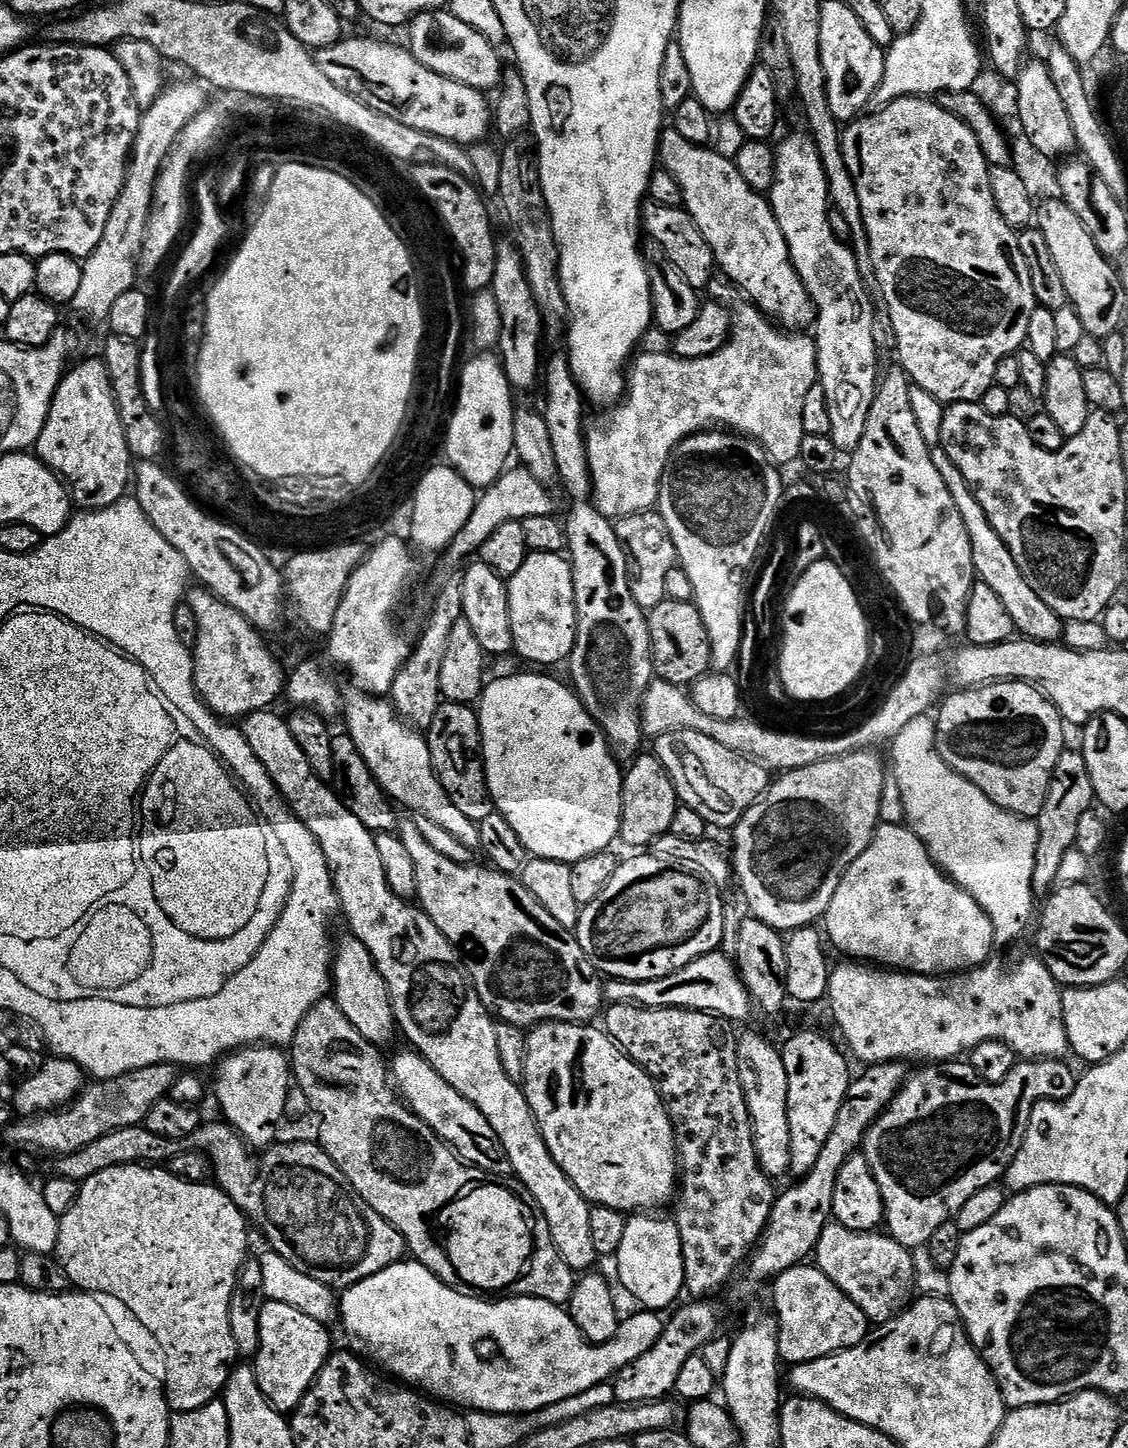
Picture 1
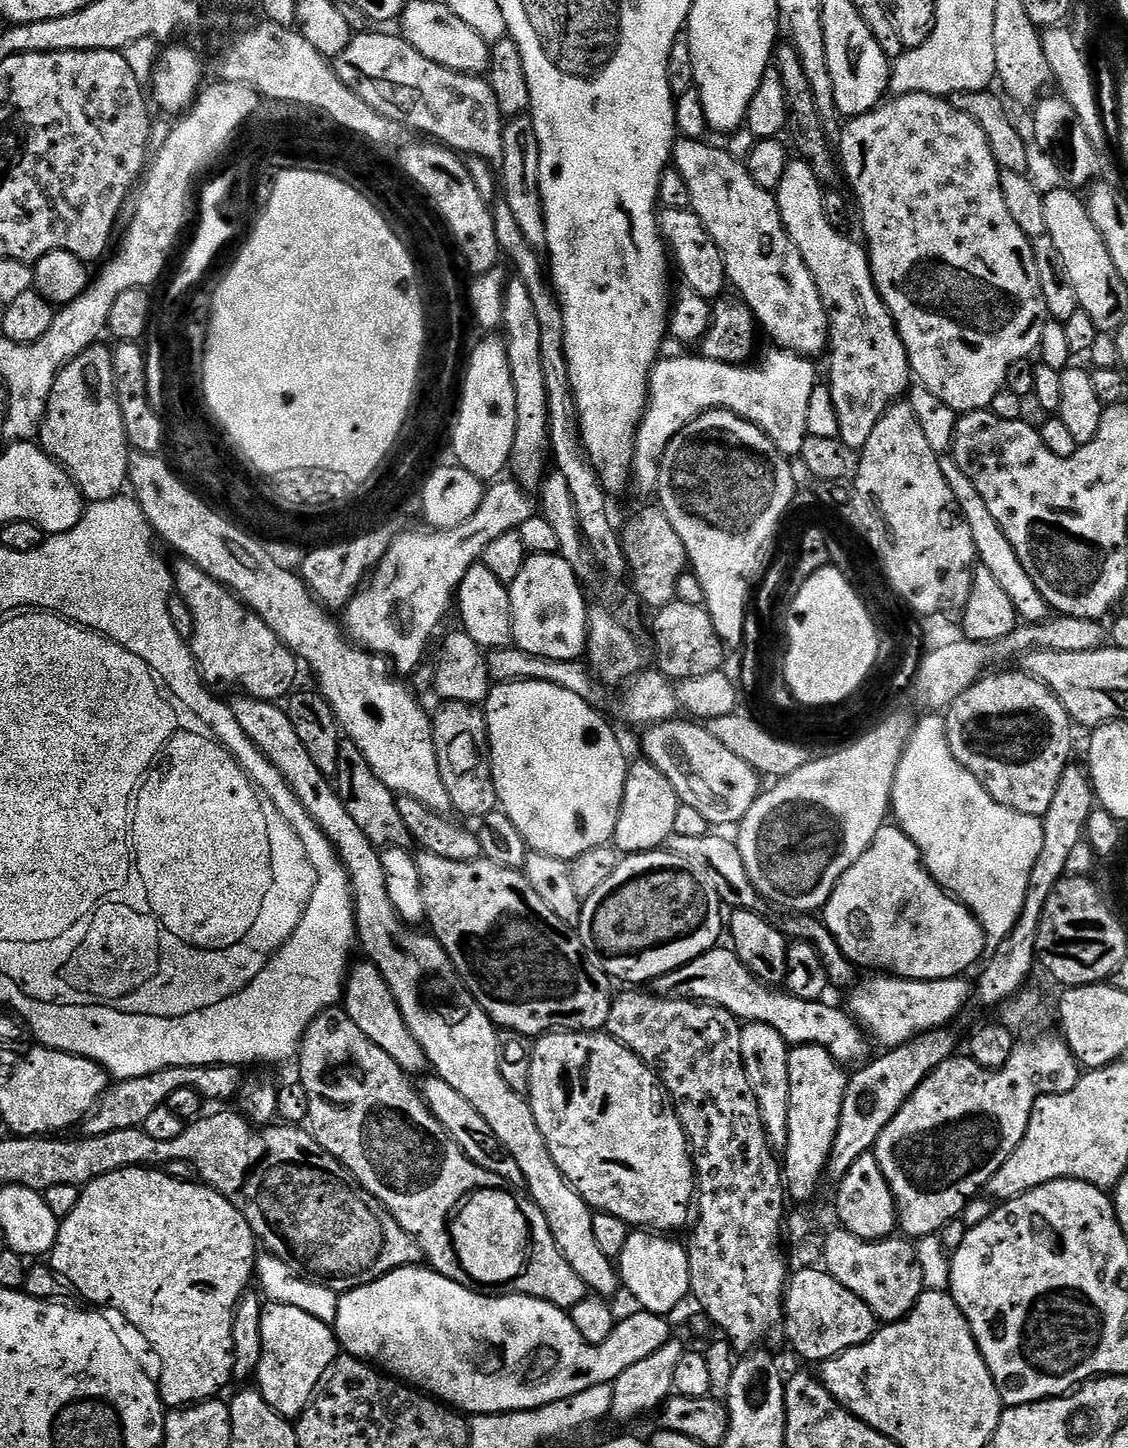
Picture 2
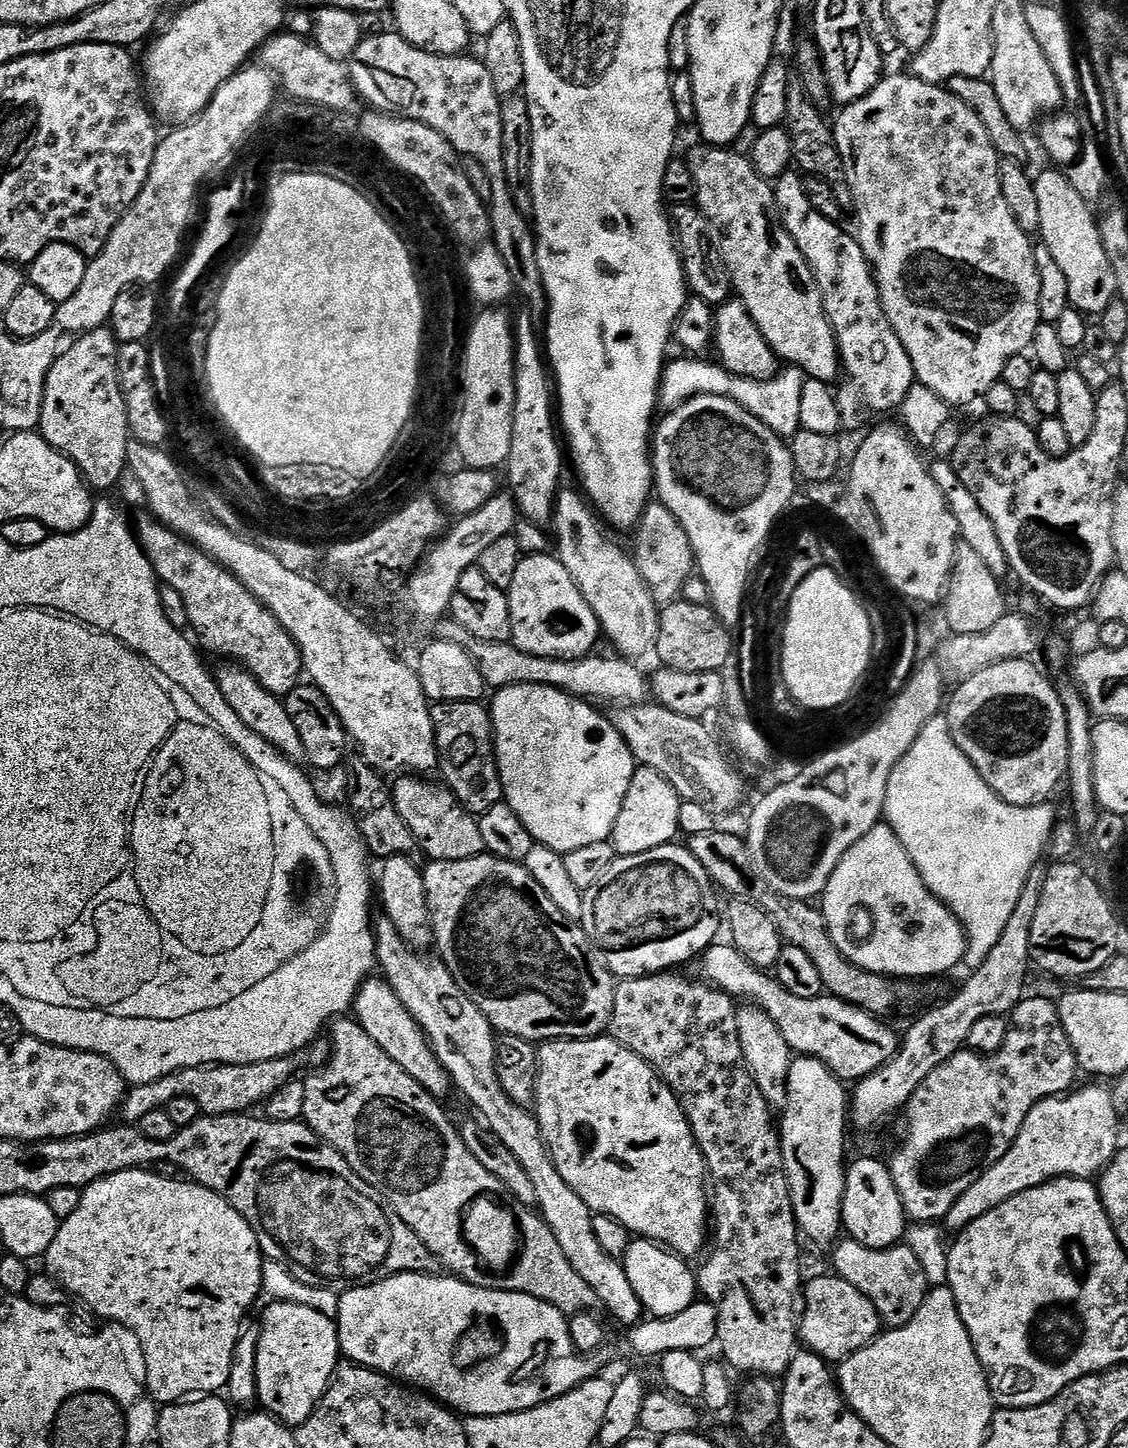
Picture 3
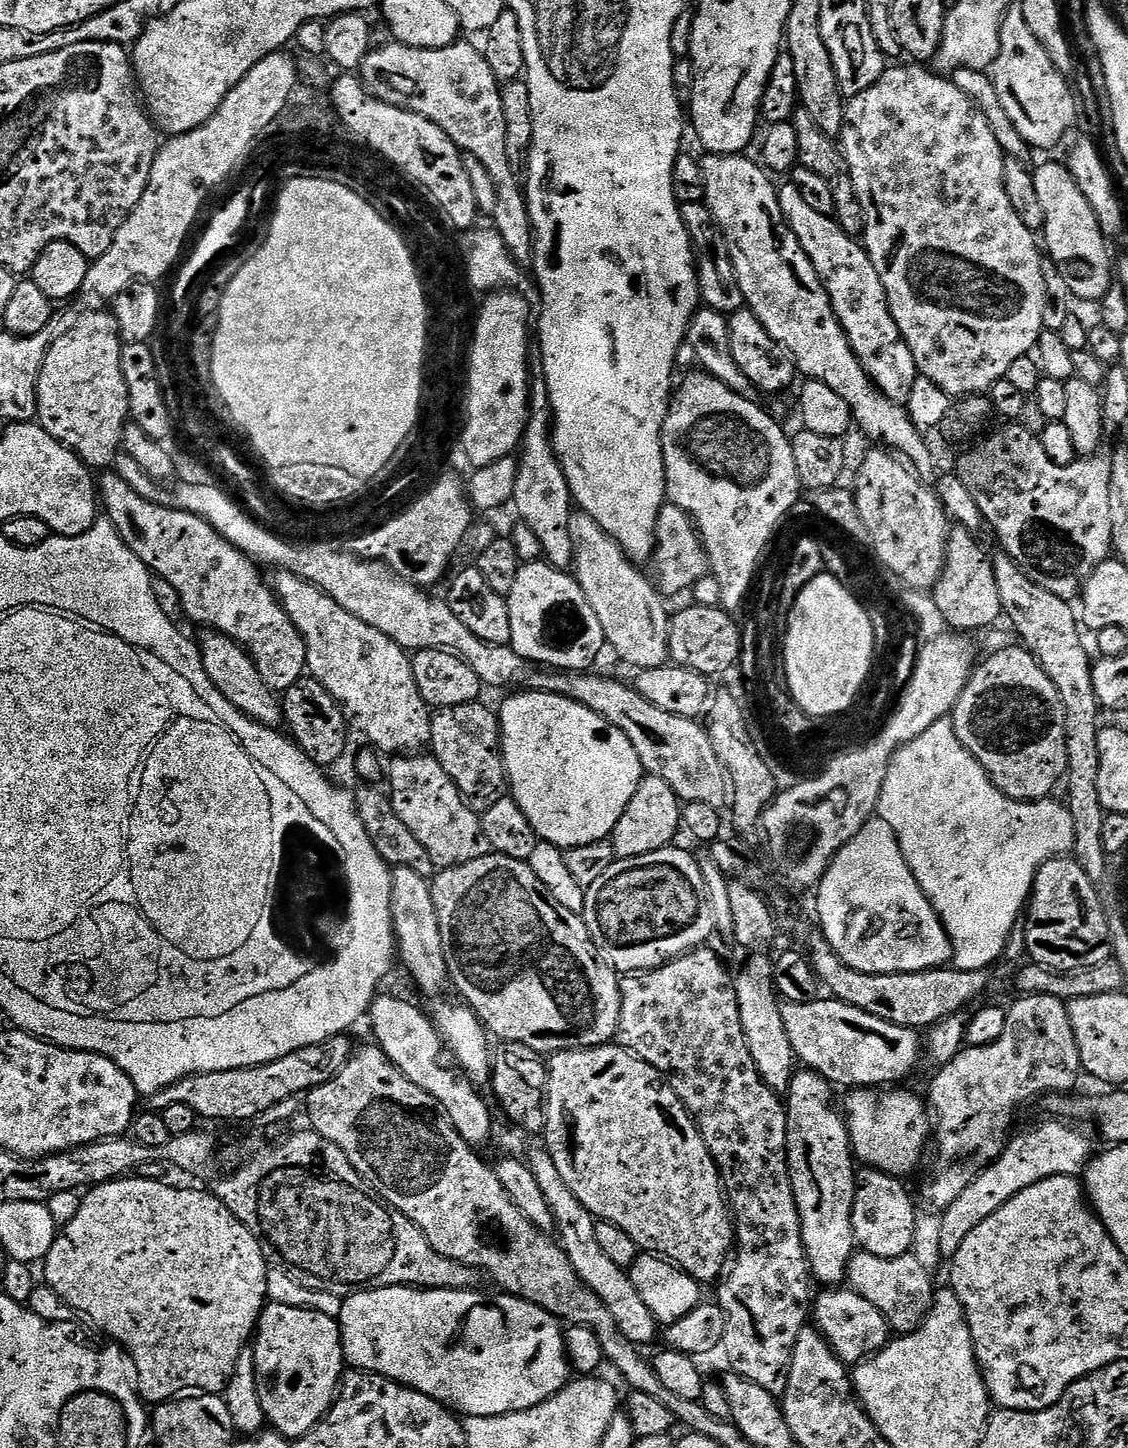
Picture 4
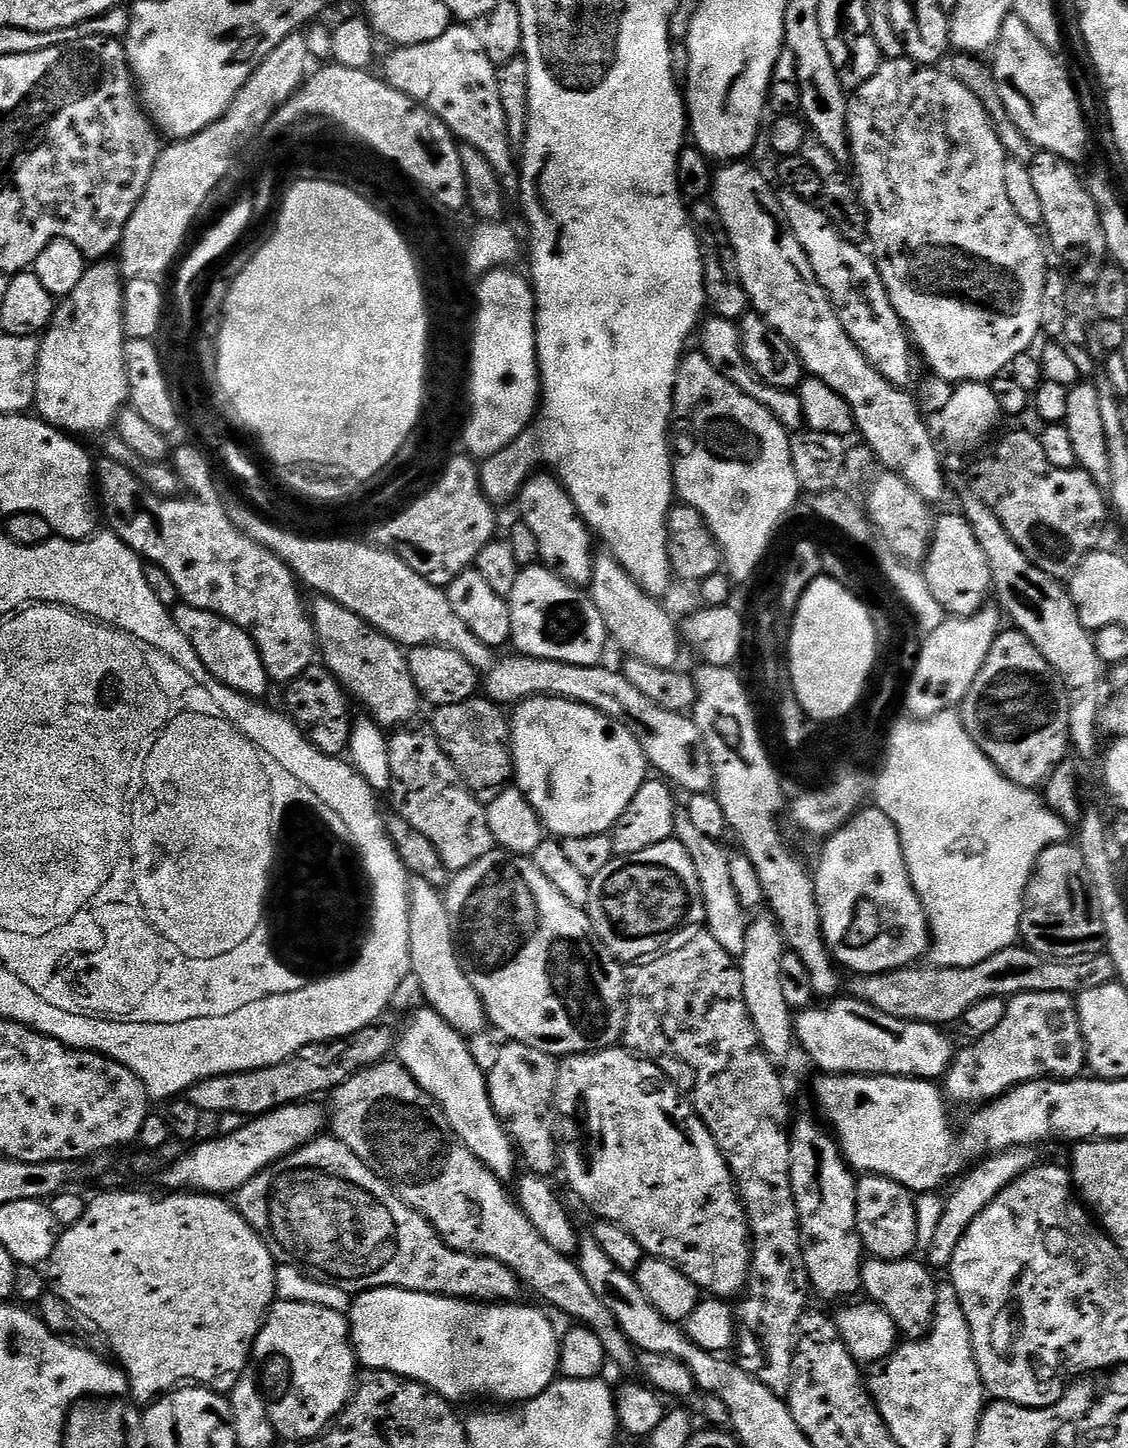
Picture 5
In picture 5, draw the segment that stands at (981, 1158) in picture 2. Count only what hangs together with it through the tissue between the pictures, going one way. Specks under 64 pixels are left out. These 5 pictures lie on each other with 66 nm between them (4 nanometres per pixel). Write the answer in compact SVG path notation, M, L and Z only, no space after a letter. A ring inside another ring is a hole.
M1027 992L1007 1001L1002 1022L998 1022L998 1026L994 1026L990 1034L968 1042L961 1052L959 1049L953 1055L952 1064L946 1073L946 1096L952 1102L957 1100L960 1104L983 1106L989 1100L997 1100L1018 1084L1031 1080L1075 1080L1085 1068L1084 1035L1075 999L1067 992Z

